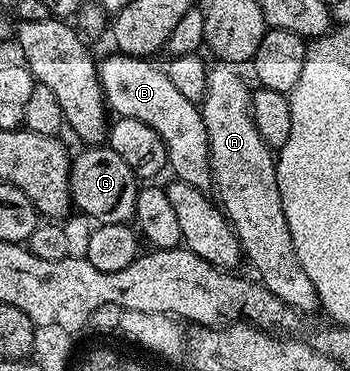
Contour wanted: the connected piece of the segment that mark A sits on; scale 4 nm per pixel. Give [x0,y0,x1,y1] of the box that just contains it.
[200,63,320,314]

